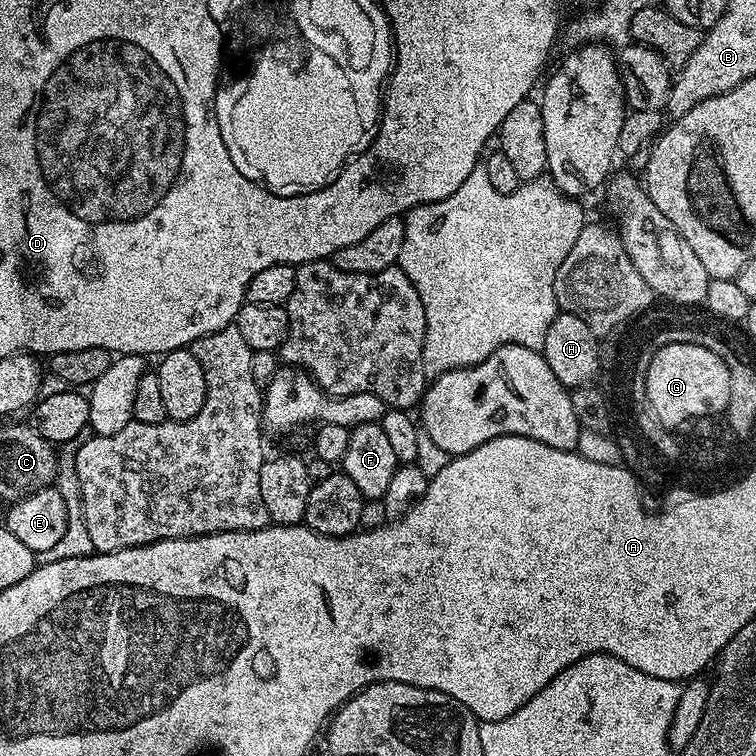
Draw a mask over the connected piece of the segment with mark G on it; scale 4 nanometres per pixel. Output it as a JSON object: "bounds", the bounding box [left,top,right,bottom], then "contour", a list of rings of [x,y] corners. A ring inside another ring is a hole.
{"bounds":[646,344,730,429],"contour":[[[674,344],[657,347],[646,370],[646,398],[658,418],[669,429],[699,420],[704,414],[715,417],[730,402],[730,370],[726,362],[706,346]]]}

